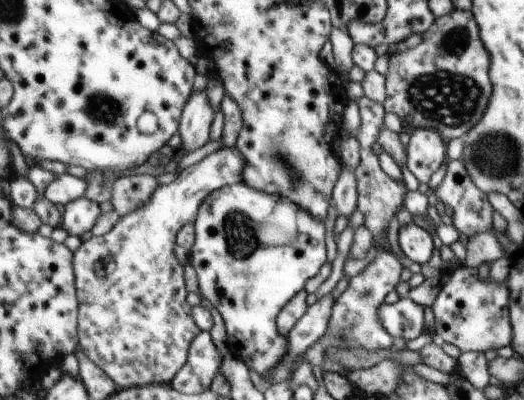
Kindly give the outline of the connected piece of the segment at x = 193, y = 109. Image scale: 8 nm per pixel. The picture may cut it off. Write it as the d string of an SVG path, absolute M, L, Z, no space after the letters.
M207 92L193 93L184 109L181 121L181 145L188 153L203 147L209 139L209 131L215 111L210 104Z

